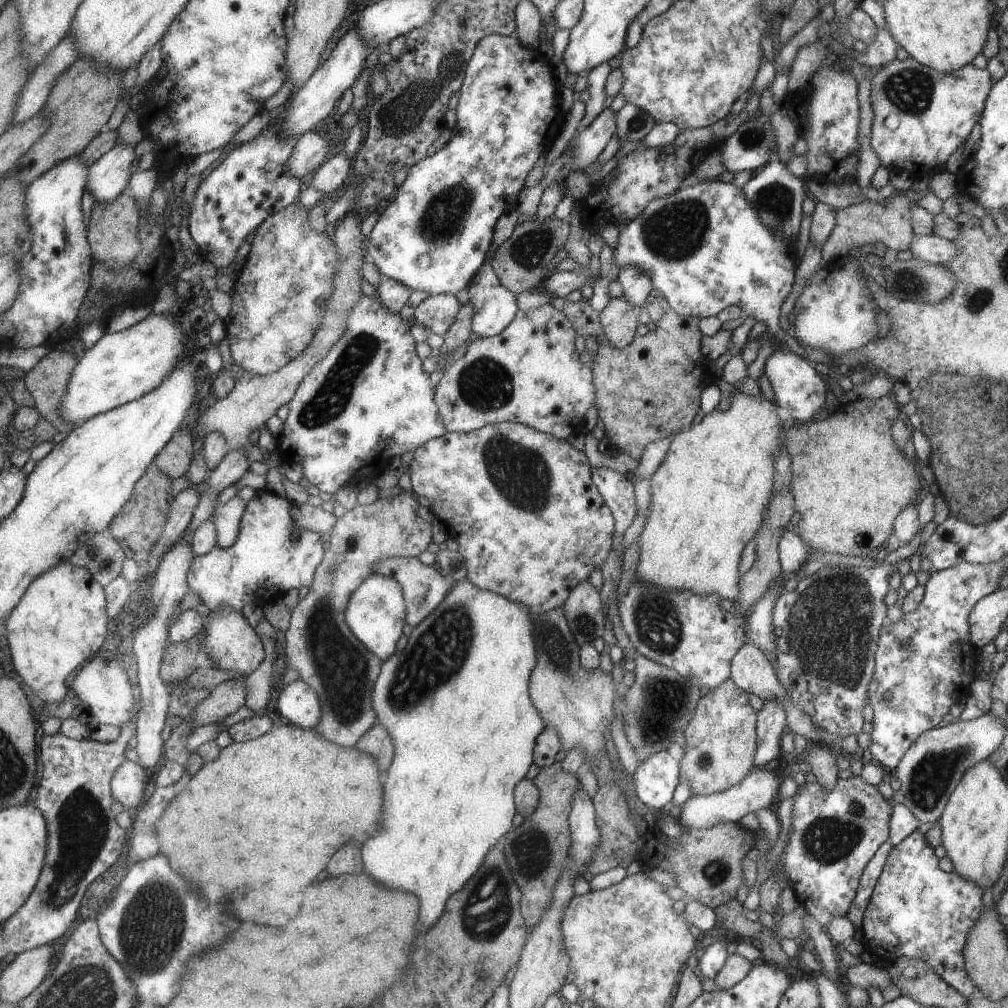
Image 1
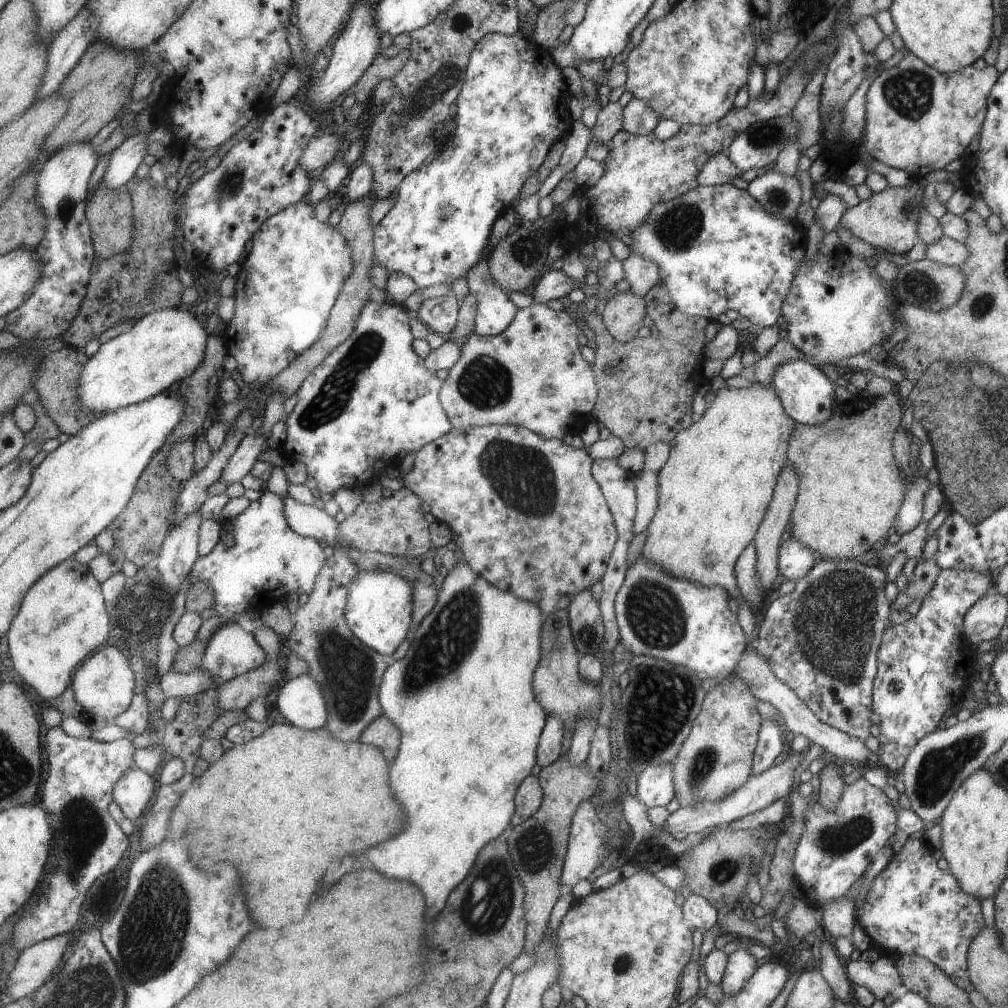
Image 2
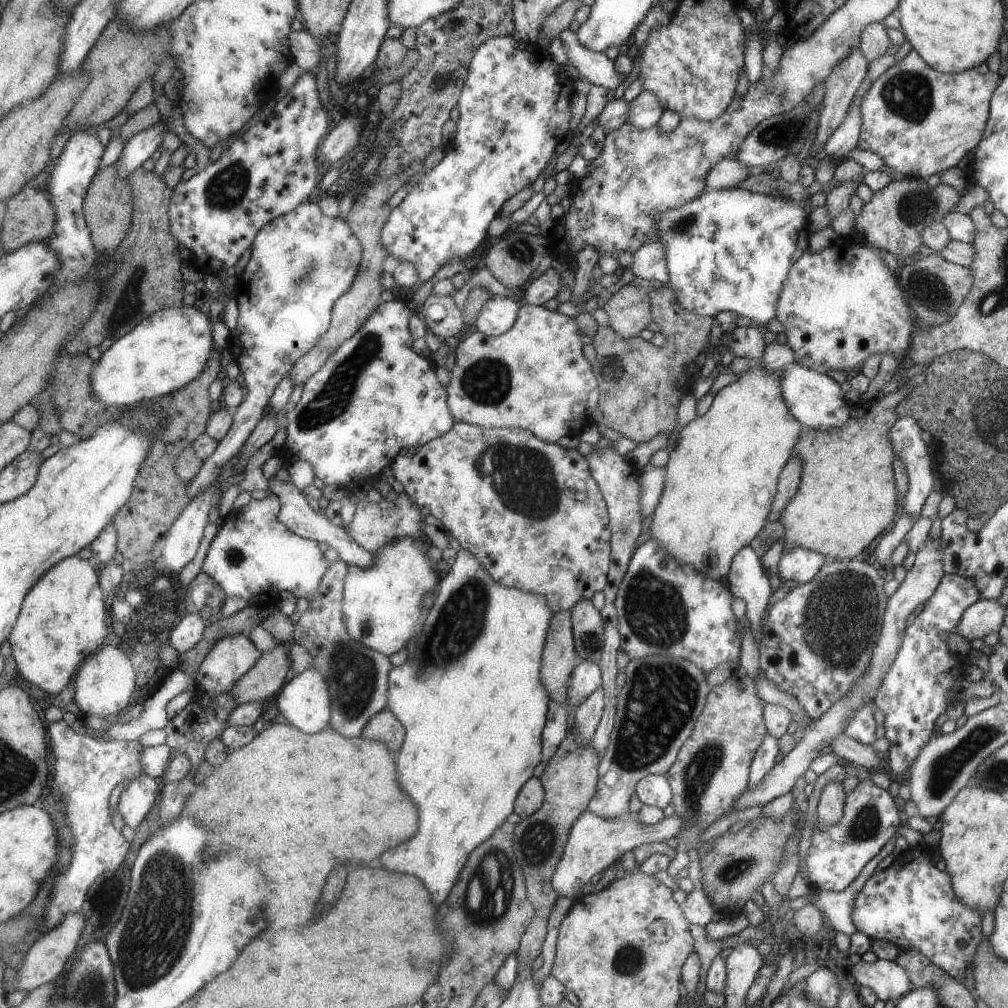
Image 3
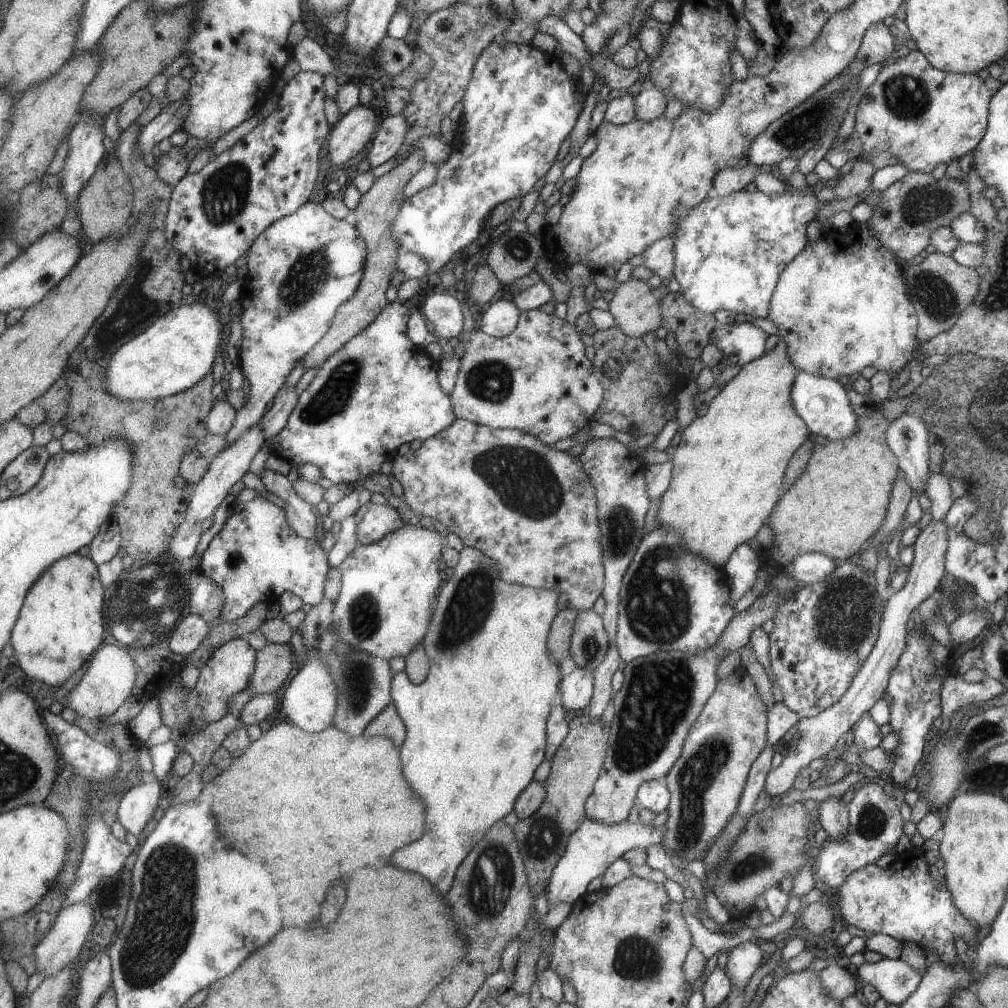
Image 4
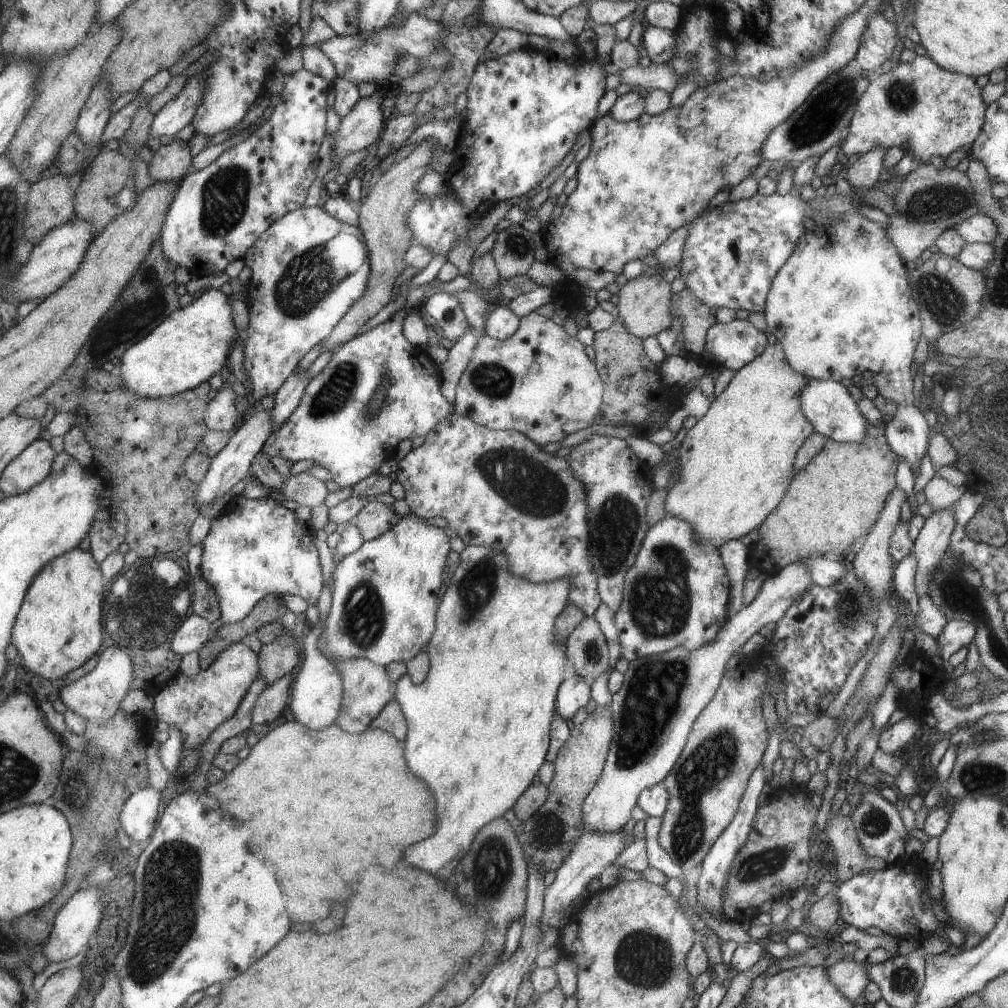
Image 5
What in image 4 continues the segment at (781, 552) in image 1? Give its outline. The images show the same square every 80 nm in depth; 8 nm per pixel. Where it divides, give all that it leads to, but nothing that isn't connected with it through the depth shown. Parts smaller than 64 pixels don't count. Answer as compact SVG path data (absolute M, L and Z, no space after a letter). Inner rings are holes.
M805 553L797 555L790 563L783 566L783 572L803 584L818 583L837 566L838 562L823 553Z

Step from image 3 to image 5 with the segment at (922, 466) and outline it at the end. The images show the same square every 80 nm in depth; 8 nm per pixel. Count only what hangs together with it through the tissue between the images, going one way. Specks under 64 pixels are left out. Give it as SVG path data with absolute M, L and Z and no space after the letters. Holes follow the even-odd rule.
M827 210L822 215L831 217L830 224L815 223L811 230L805 229L791 256L772 278L762 310L766 322L764 332L776 337L776 342L784 349L789 367L808 379L839 381L869 370L876 394L896 406L891 420L885 423L884 437L892 451L905 458L915 476L928 435L923 413L913 406L909 368L919 340L919 303L913 298L911 283L907 282L907 272L898 250L880 223L853 212L840 215Z

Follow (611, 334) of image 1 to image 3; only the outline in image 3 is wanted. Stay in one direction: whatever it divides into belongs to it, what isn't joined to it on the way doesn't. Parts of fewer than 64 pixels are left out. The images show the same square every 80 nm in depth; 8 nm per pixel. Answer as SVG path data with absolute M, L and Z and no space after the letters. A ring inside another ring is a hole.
M629 283L605 300L602 309L608 314L608 326L621 338L637 337L651 322L647 290Z

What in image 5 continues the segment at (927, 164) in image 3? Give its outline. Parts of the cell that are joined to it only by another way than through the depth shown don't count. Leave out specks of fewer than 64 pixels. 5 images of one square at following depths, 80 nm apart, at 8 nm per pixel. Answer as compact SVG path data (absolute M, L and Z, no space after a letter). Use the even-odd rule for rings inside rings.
M915 55L911 64L902 63L892 70L871 78L870 85L857 101L856 109L848 124L847 132L842 140L844 154L863 154L873 147L905 148L908 154L915 157L917 164L927 163L930 156L941 156L945 159L959 147L968 147L975 142L984 122L986 104L981 100L981 88L976 85L976 79L952 73L937 66L928 57Z

